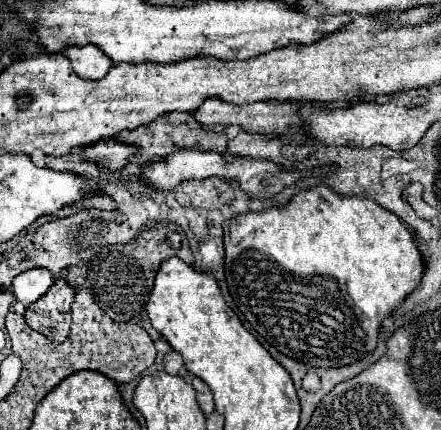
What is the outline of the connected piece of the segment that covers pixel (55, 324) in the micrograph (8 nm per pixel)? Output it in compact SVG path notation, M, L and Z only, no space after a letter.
M57 279L41 299L27 307L27 325L31 325L35 331L49 335L51 341L62 343L69 334L73 299L75 291L63 279Z

